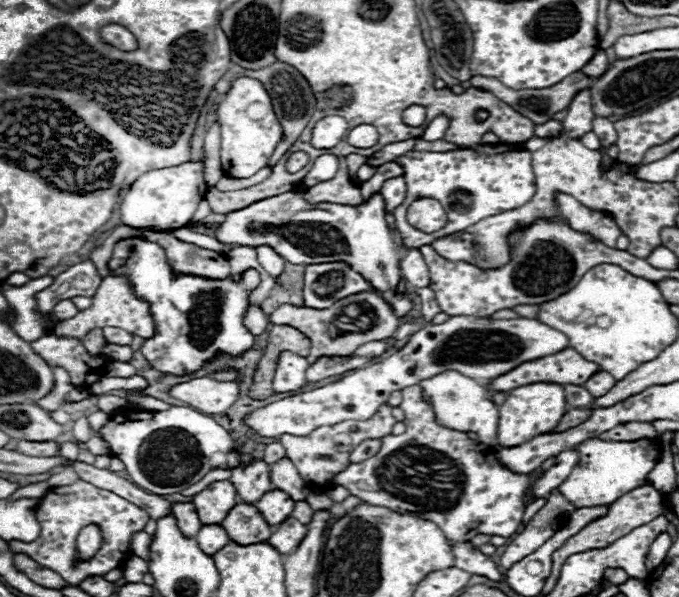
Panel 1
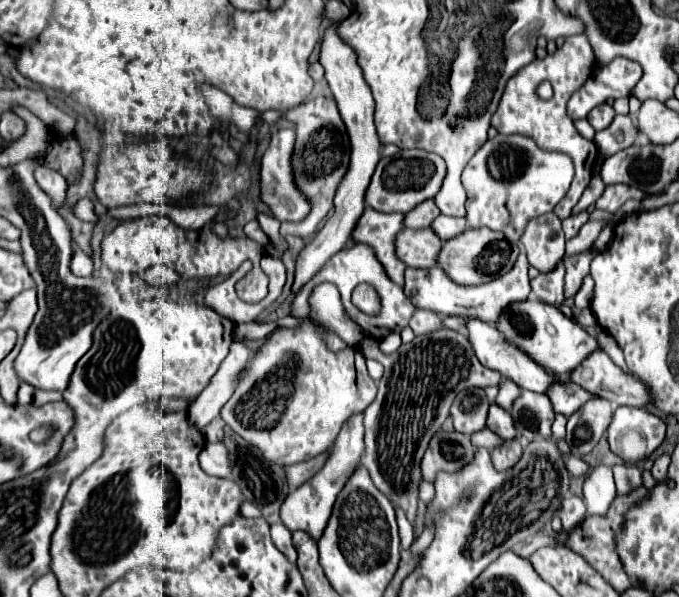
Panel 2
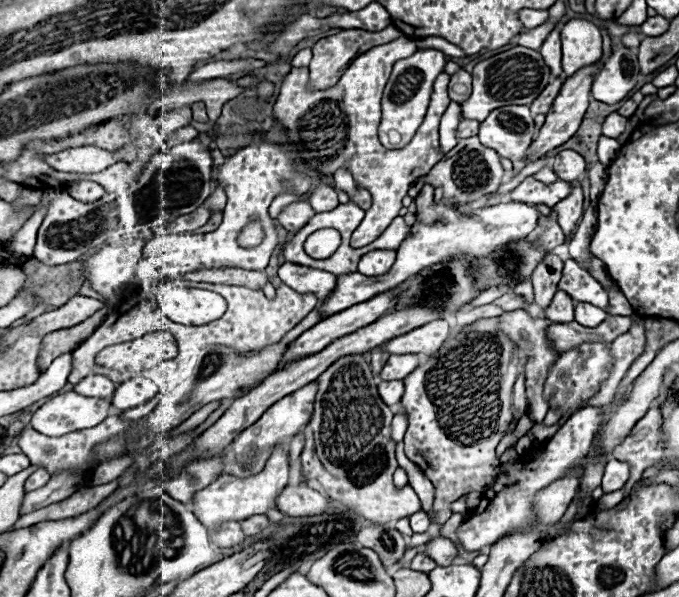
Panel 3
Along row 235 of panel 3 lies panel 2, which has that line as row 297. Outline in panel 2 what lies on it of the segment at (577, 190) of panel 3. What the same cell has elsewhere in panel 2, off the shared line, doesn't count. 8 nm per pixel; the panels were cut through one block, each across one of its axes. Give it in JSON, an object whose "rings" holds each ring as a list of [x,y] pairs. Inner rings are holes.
{"rings":[[[586,250],[584,254],[578,256],[570,256],[564,258],[566,264],[566,286],[564,286],[564,298],[572,298],[580,286],[582,286],[582,278],[590,272],[590,262],[592,262],[594,254],[590,250]]]}

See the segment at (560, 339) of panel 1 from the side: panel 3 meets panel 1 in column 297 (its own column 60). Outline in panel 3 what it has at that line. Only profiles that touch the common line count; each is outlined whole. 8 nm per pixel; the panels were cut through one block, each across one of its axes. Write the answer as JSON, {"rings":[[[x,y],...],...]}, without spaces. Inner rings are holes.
{"rings":[[[76,392],[60,394],[36,410],[30,426],[46,436],[62,436],[100,424],[110,414],[108,398],[86,398]]]}

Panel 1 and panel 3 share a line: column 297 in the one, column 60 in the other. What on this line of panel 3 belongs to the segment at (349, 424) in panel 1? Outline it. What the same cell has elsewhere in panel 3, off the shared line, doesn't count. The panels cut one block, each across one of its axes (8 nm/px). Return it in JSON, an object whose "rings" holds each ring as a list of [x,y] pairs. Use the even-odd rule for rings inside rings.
{"rings":[[[112,414],[110,418],[106,418],[106,422],[100,422],[98,426],[90,428],[90,430],[76,430],[64,436],[44,436],[38,434],[36,430],[32,430],[30,426],[26,430],[22,430],[20,434],[20,448],[22,452],[32,460],[32,464],[42,464],[48,472],[58,472],[62,468],[70,468],[74,472],[84,472],[90,468],[90,460],[92,460],[92,448],[98,442],[104,442],[104,438],[114,438],[116,434],[120,434],[122,430],[128,430],[130,426],[134,426],[134,422],[122,422],[120,414]]]}

